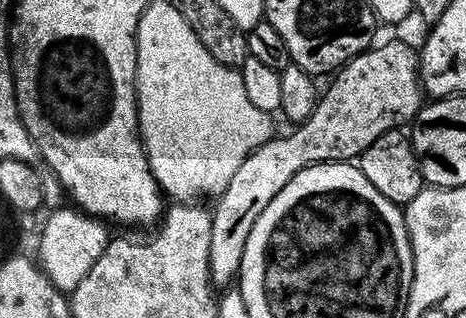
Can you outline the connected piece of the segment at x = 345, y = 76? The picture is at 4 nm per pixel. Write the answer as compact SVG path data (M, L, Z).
M395 39L392 43L380 42L372 45L367 51L362 51L357 57L353 57L344 67L334 72L331 84L327 92L318 96L315 108L306 120L294 128L292 135L283 135L266 139L256 151L251 151L241 165L237 165L237 173L229 177L229 185L214 200L215 207L211 211L211 228L209 229L209 265L211 283L214 288L223 289L230 286L238 276L241 257L245 253L245 241L249 241L249 232L257 217L261 217L265 205L289 185L289 181L301 169L312 167L314 163L333 163L336 161L355 161L359 154L377 137L381 137L387 131L402 128L402 123L410 124L419 114L421 106L421 84L419 82L419 57L416 48Z

